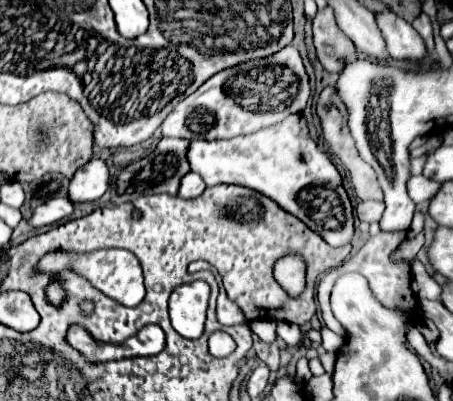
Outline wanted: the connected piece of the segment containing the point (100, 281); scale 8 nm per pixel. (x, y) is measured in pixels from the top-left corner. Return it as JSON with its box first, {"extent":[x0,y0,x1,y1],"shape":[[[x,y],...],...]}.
{"extent":[36,248,146,306],"shape":[[[104,248],[104,250],[86,252],[86,254],[76,254],[76,252],[68,252],[68,250],[54,250],[54,252],[48,252],[44,258],[40,258],[36,270],[40,274],[52,274],[52,276],[56,276],[56,274],[60,274],[64,270],[80,274],[94,288],[98,288],[100,292],[104,292],[106,296],[114,298],[116,302],[120,302],[124,306],[137,306],[146,294],[140,263],[128,250]]]}

